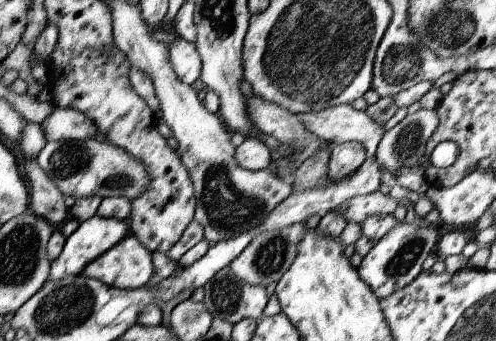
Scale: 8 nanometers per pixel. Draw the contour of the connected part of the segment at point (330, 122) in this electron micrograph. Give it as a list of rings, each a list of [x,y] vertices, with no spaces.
[[[344,104],[320,111],[298,113],[295,116],[321,141],[335,145],[355,141],[366,150],[366,158],[376,154],[376,148],[384,135],[384,126],[371,120],[365,111],[357,111]]]

